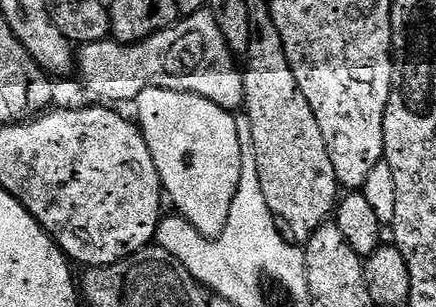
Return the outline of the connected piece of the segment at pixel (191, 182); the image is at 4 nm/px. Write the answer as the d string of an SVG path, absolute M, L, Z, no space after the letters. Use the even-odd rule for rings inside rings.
M148 89L143 91L143 95L139 95L135 102L137 108L136 124L141 126L141 133L145 136L147 147L151 151L151 159L155 159L155 167L159 171L159 179L161 180L161 188L164 196L173 200L173 205L178 214L184 217L187 223L191 223L191 227L195 227L195 231L199 231L205 237L217 237L223 231L223 227L227 227L229 216L231 215L231 203L235 203L235 195L239 187L239 179L241 178L241 155L243 146L241 146L241 137L243 141L243 133L237 130L237 121L230 110L219 107L215 103L211 103L211 99L203 99L194 93L180 93L179 91L167 91L166 89Z

